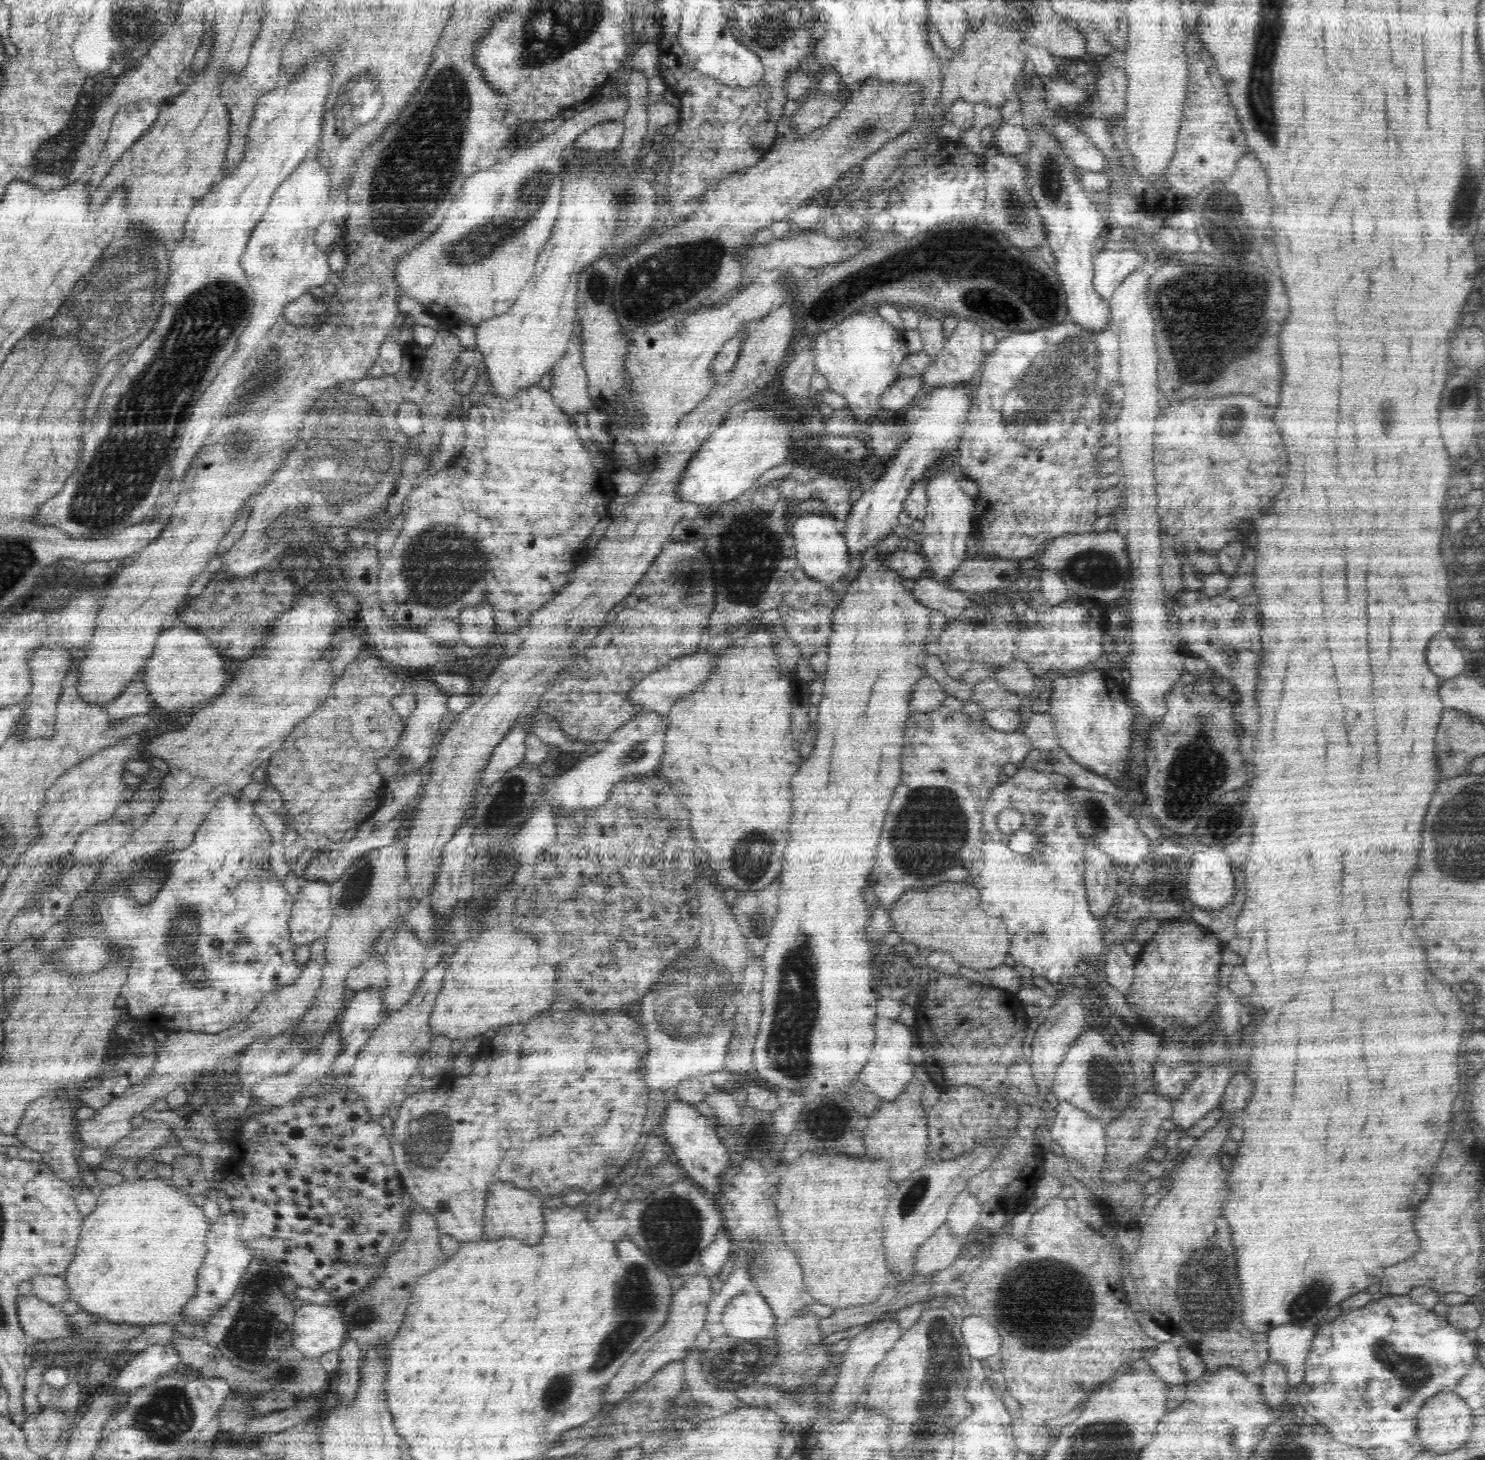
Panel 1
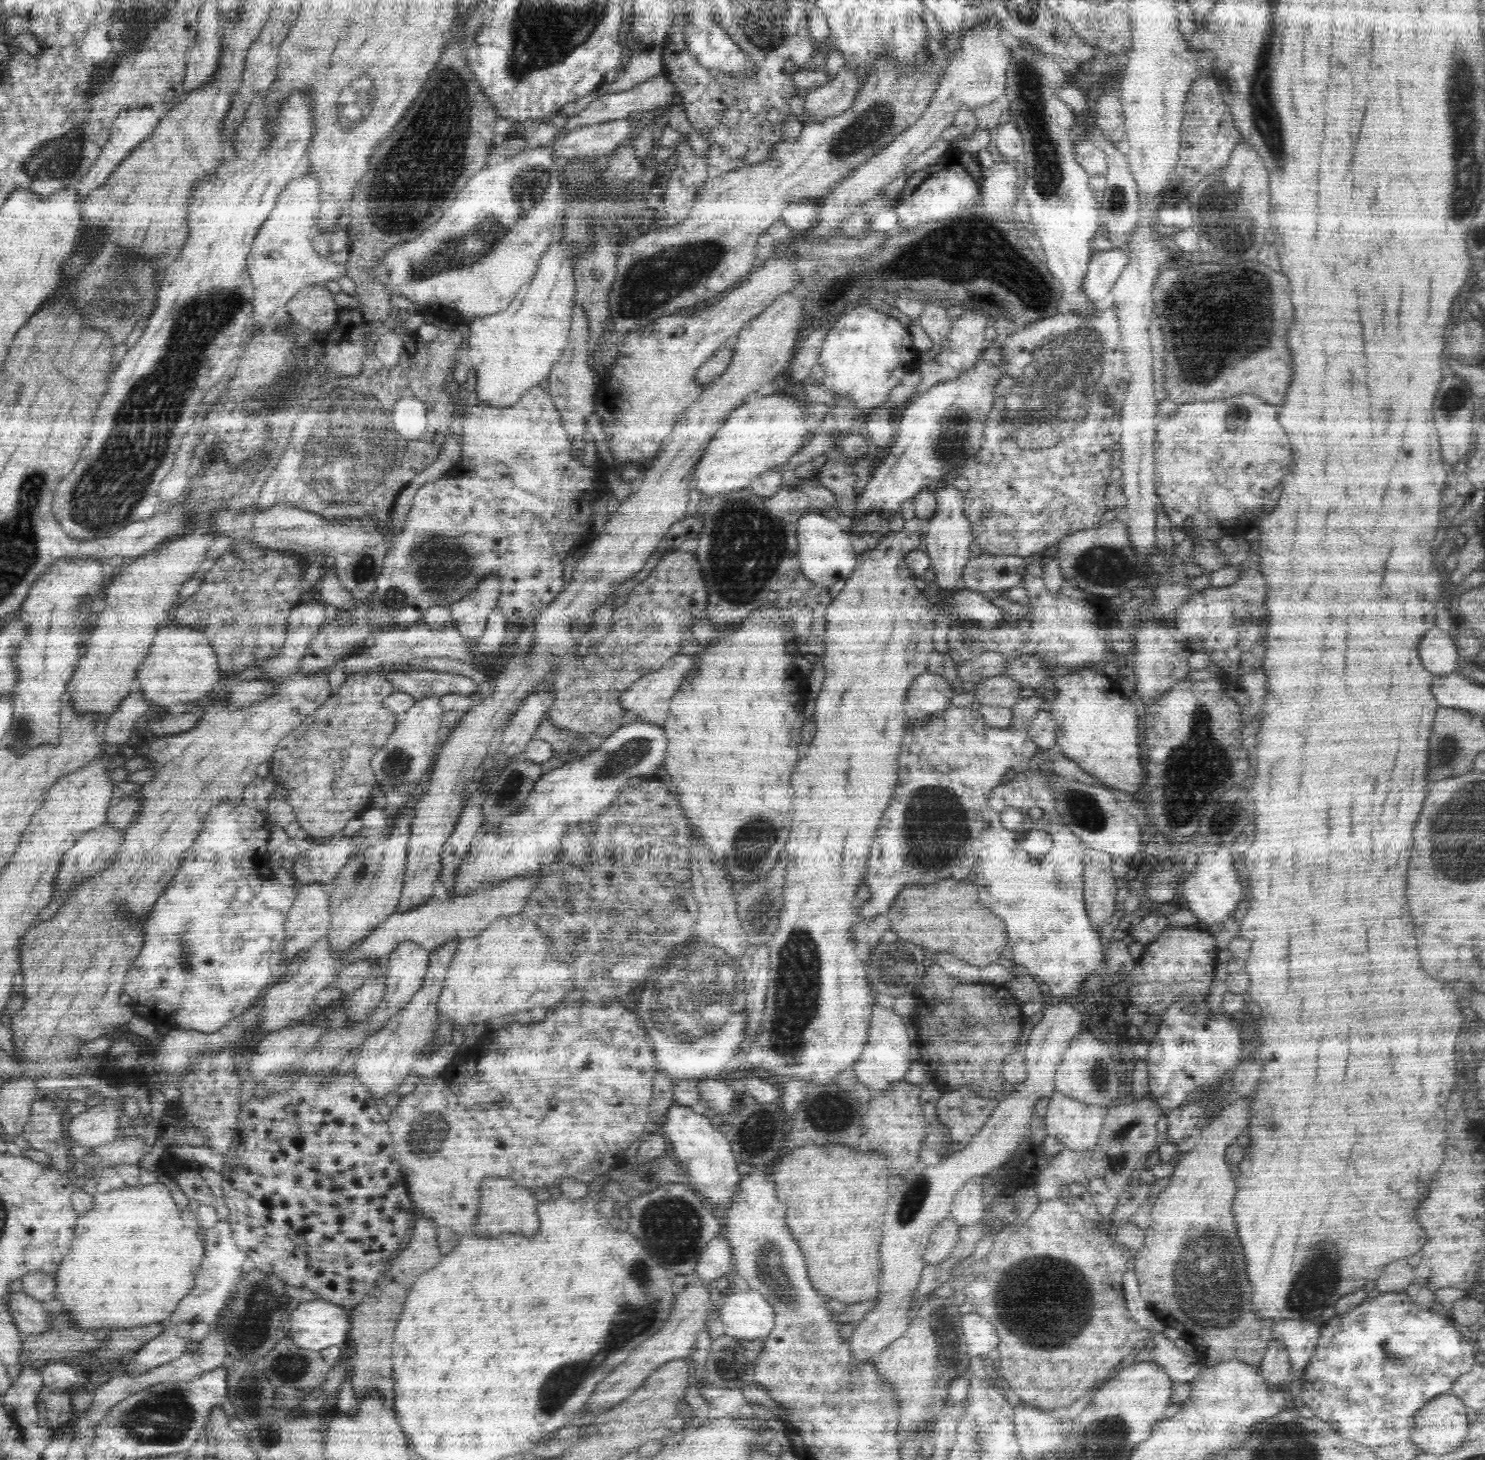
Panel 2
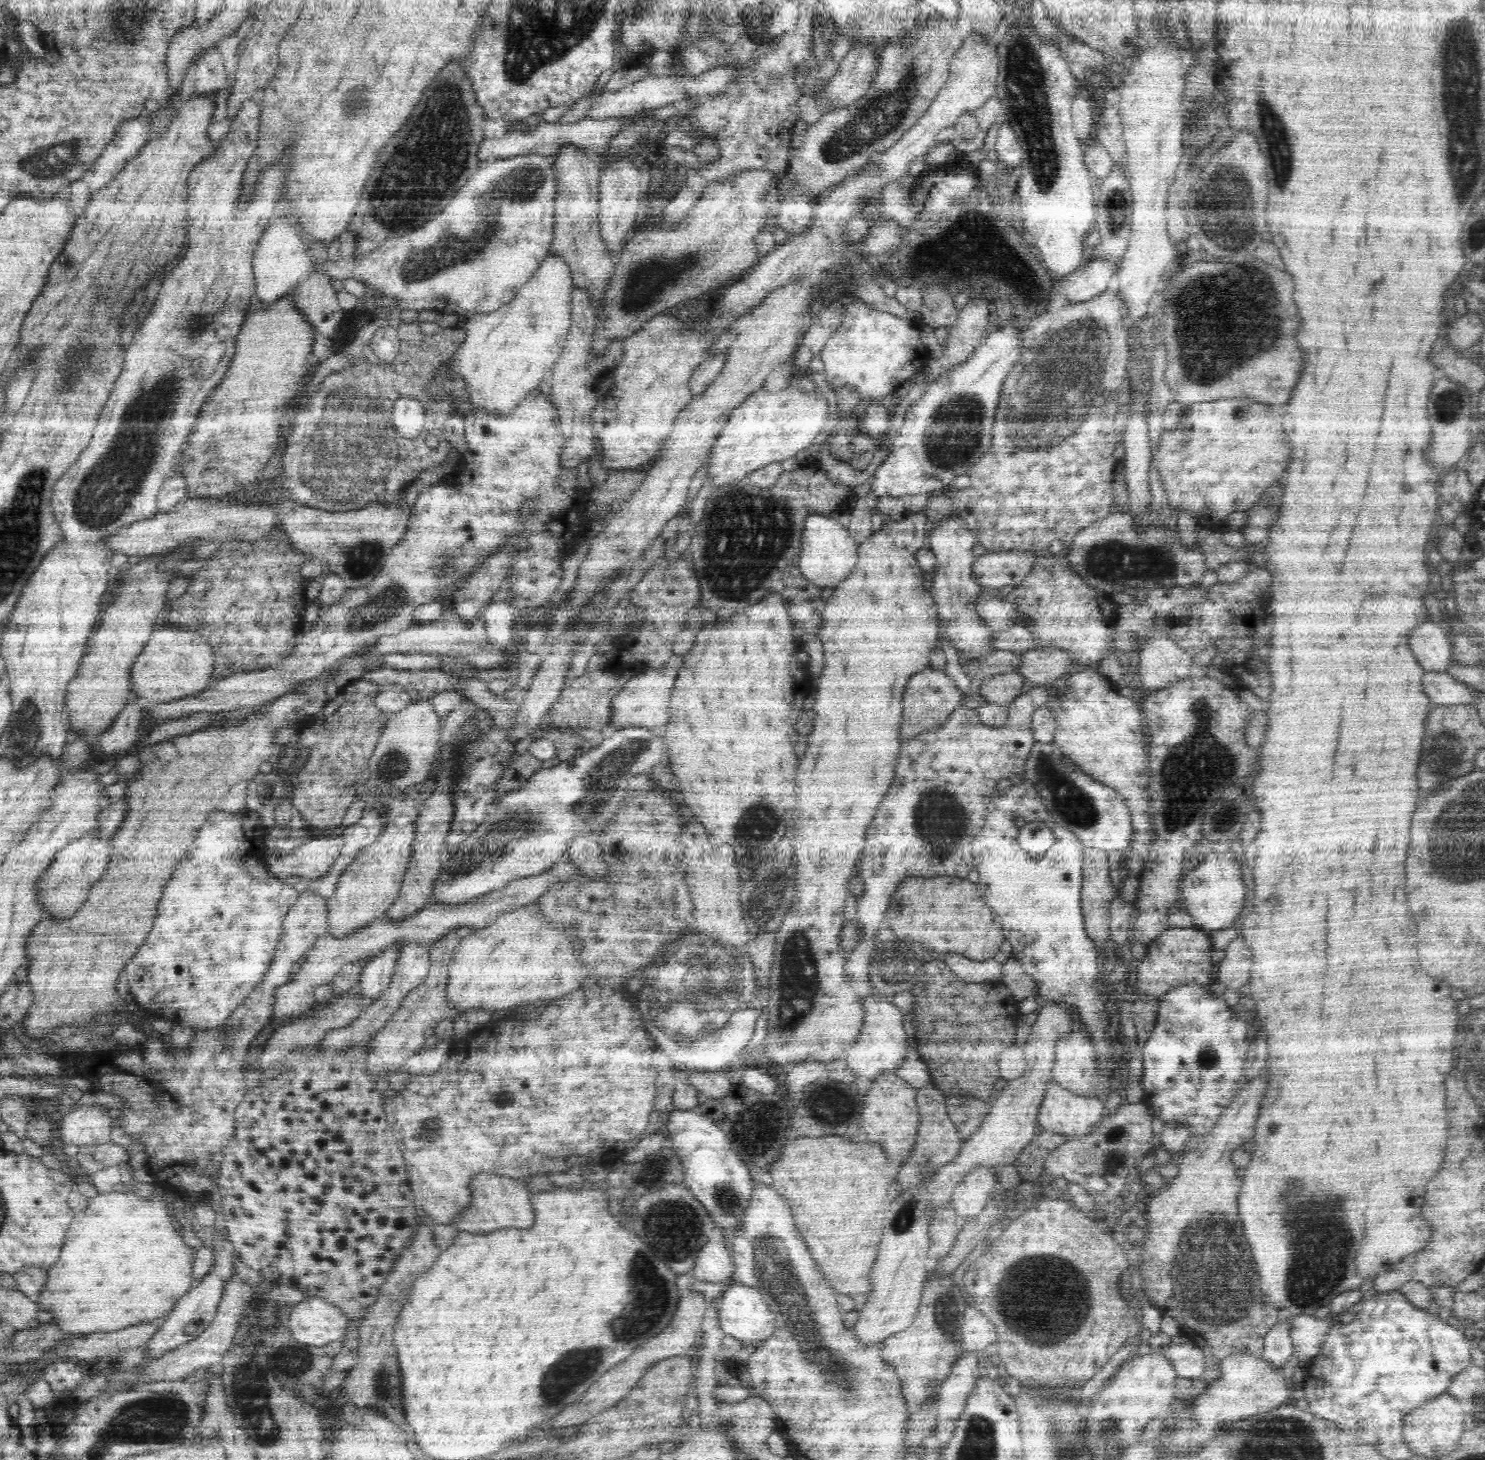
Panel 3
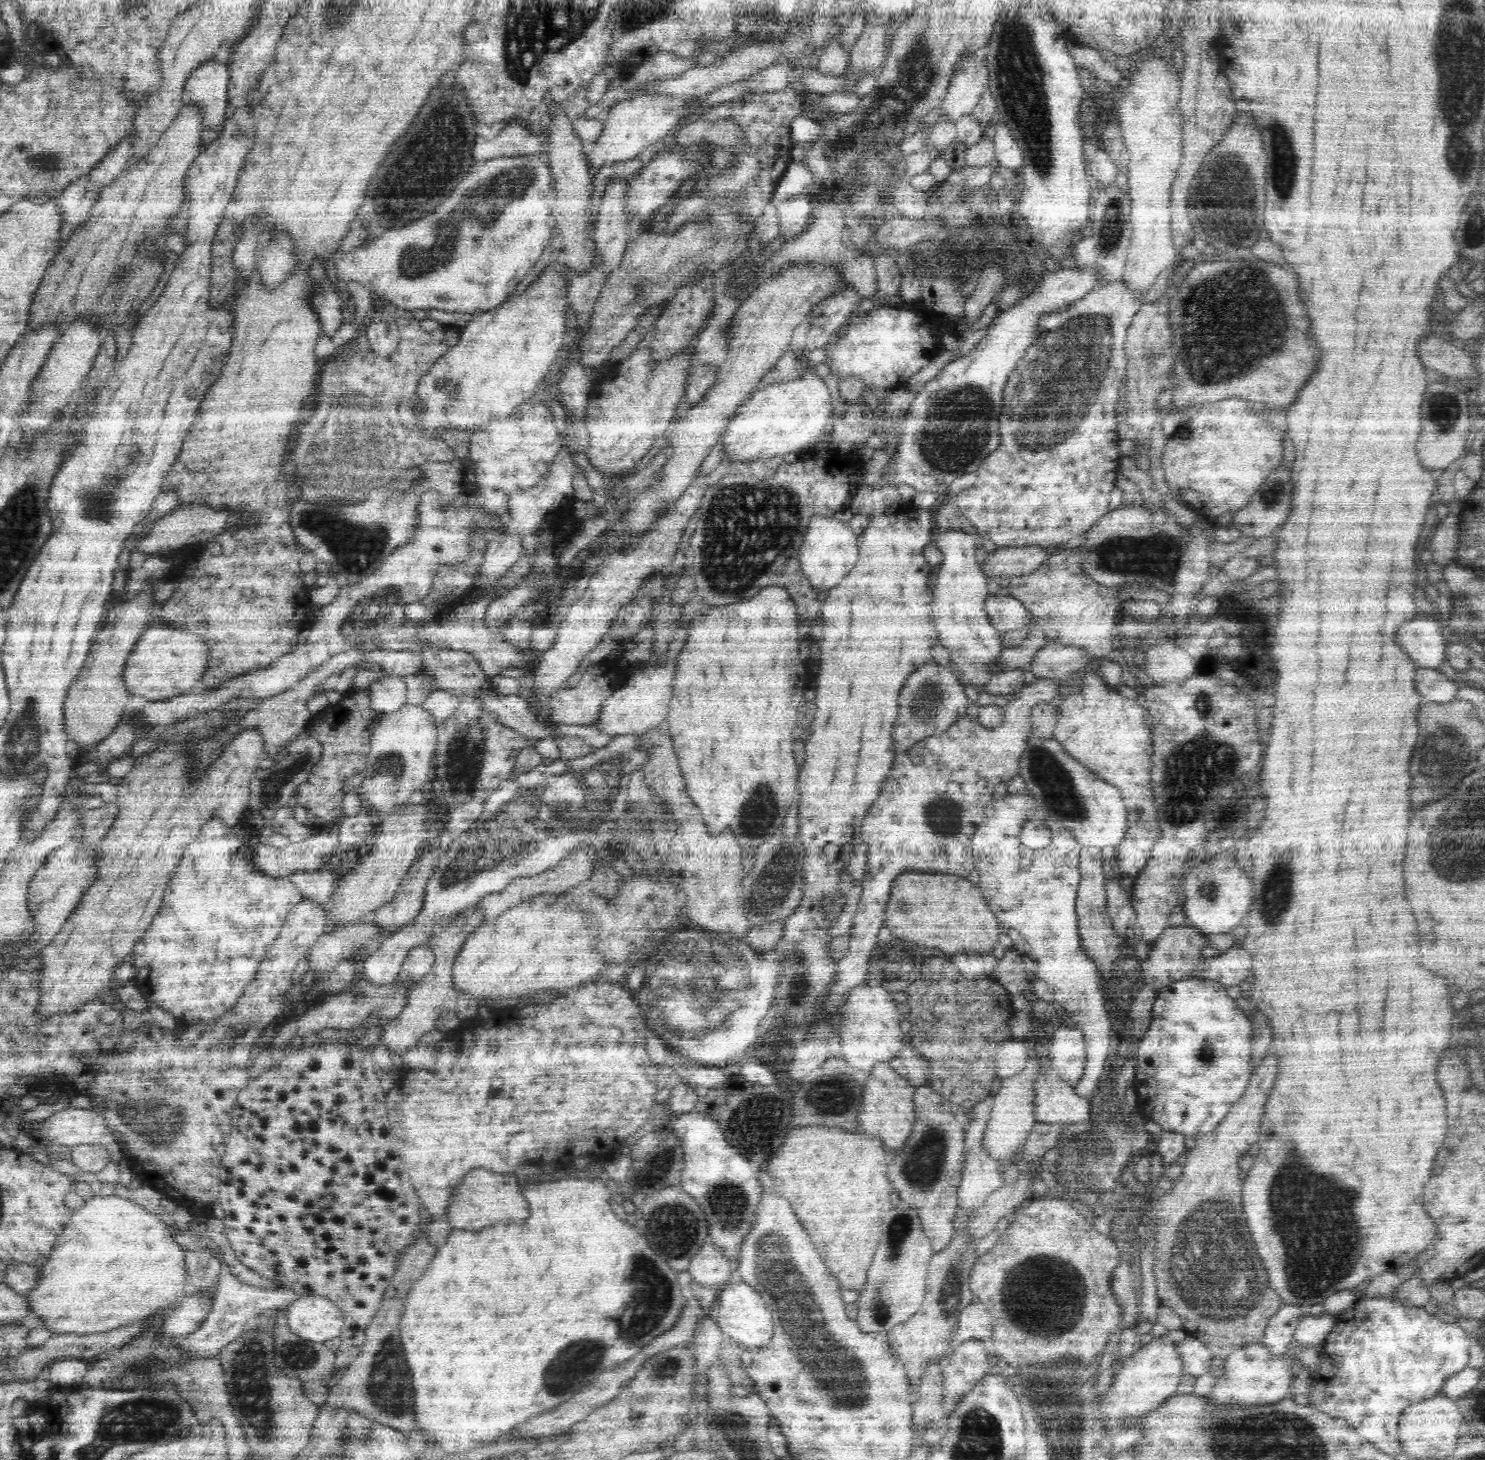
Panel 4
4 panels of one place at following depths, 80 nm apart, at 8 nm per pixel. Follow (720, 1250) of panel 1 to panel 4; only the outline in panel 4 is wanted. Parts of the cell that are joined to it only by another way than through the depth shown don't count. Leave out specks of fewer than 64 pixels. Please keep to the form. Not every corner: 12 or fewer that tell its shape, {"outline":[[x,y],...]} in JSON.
{"outline":[[706,1242],[687,1272],[697,1288],[728,1282],[732,1262]]}

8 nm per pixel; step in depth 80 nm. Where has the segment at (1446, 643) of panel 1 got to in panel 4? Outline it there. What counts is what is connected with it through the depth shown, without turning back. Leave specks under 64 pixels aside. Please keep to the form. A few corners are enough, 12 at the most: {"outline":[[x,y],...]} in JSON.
{"outline":[[1414,618],[1398,644],[1424,669],[1446,660],[1443,623]]}

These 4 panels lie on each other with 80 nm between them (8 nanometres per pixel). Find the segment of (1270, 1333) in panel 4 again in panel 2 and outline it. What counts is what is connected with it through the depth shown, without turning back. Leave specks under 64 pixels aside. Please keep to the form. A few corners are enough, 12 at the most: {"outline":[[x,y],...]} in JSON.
{"outline":[[1270,1340],[1260,1368],[1268,1387],[1286,1387],[1290,1355]]}

